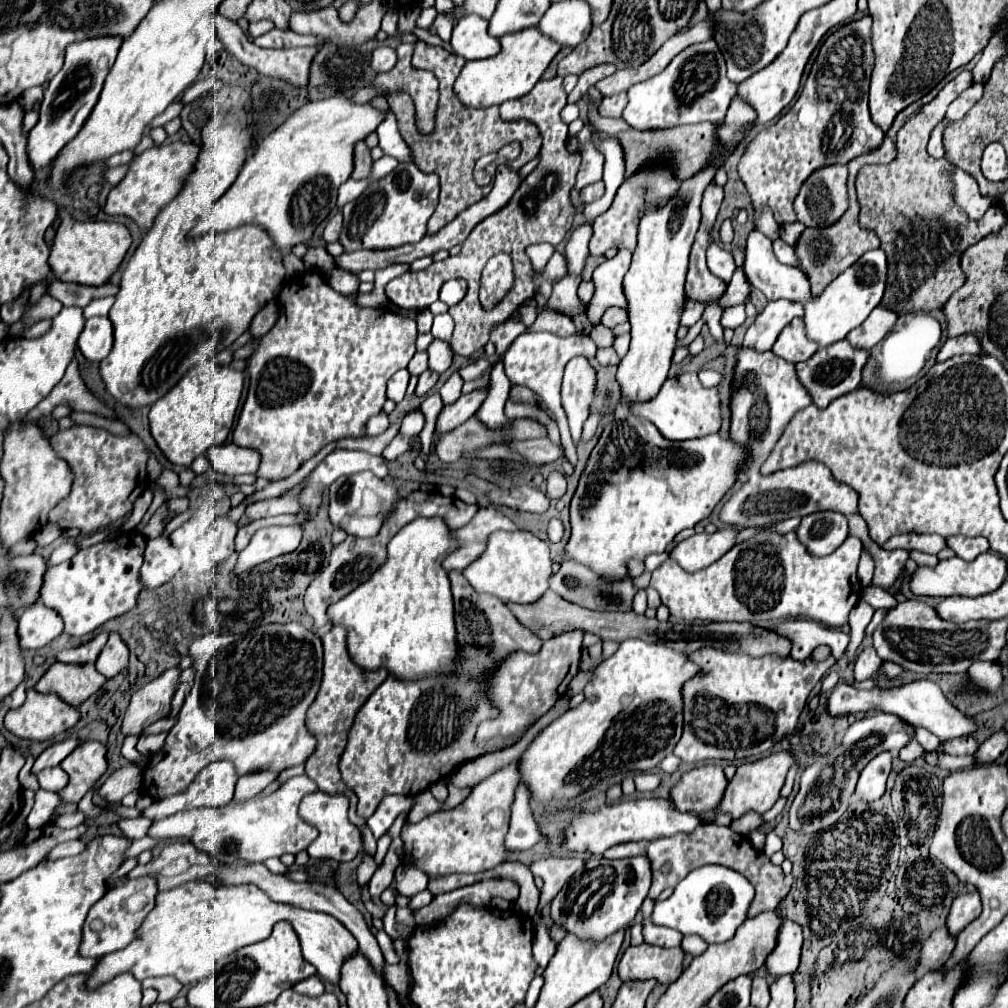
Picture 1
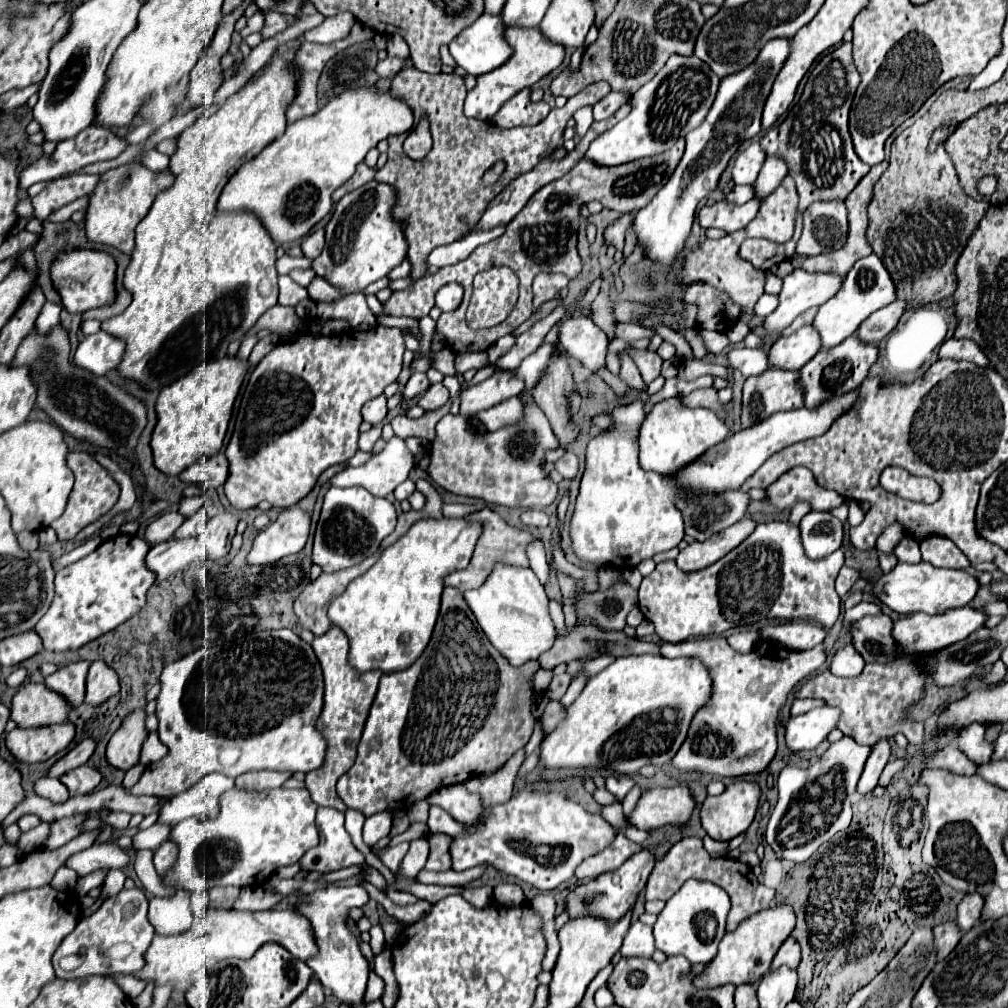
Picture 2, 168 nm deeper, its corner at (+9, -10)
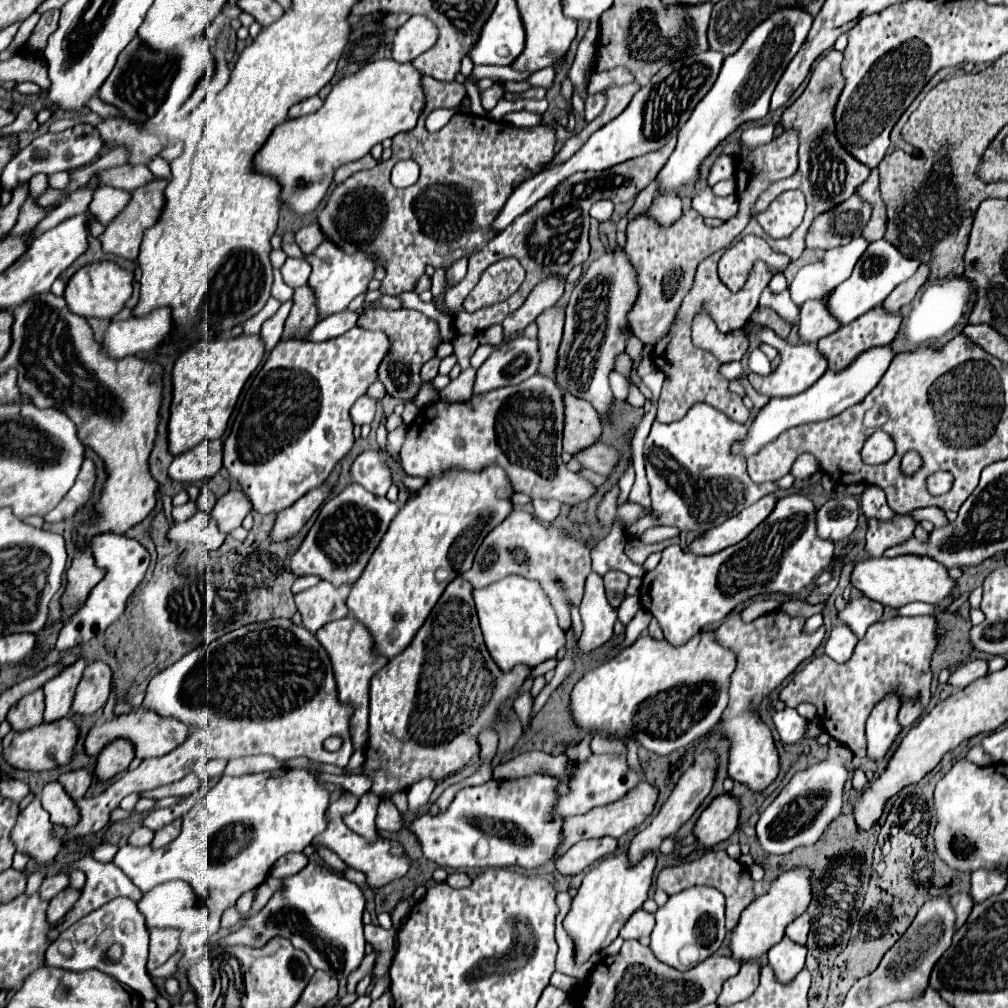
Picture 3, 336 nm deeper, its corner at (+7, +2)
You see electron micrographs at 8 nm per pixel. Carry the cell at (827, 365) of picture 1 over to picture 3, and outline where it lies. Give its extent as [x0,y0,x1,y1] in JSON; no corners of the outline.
[819,306,901,370]

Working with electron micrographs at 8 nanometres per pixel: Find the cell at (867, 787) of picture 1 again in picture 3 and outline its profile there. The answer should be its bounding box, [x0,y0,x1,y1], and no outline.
[867,692,901,762]

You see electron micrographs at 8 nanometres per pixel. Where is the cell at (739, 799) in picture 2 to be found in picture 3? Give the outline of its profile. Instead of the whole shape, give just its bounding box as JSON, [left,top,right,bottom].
[693,794,739,850]

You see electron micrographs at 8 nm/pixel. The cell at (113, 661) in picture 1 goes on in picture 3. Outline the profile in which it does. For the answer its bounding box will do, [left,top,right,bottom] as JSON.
[71,660,111,716]

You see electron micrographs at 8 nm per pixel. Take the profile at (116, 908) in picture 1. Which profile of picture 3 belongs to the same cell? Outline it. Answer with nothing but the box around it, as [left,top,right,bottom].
[45,898,157,1000]

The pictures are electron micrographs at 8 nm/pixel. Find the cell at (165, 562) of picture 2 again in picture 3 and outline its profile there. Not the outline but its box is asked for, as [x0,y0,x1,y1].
[169,512,225,548]

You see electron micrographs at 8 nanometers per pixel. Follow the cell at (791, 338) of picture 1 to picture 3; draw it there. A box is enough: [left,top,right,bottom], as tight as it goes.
[799,300,839,344]

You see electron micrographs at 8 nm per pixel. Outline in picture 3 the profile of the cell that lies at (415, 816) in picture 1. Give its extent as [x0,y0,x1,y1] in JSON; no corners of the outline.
[221,862,365,974]

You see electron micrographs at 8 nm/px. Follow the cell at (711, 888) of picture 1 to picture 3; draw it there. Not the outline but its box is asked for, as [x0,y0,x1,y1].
[649,886,725,968]

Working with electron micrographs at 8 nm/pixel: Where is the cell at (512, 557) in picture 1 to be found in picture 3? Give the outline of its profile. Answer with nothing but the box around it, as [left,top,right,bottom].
[473,576,565,672]

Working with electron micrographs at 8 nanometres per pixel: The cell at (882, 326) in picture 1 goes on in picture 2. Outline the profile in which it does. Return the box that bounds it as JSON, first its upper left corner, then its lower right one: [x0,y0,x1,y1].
[857,300,905,344]

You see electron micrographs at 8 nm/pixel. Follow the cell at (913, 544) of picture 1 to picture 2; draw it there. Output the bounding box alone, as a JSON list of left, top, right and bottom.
[837,566,861,598]

